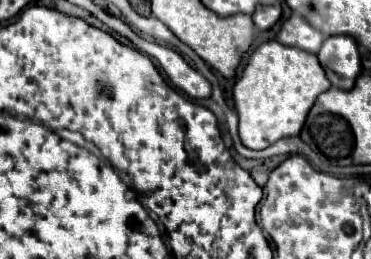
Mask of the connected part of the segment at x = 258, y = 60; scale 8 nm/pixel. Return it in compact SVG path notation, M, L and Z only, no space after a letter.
M278 40L260 44L250 54L242 76L232 88L234 106L240 118L238 130L242 144L252 150L262 150L280 138L298 136L314 100L328 88L330 80L326 78L316 54L288 48Z

